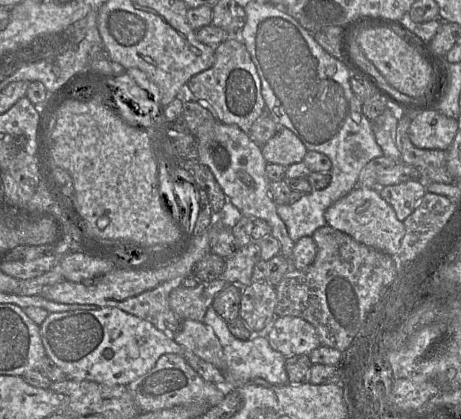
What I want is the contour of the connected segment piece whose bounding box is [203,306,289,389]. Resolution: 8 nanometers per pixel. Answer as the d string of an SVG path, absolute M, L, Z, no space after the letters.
M211 306L206 311L203 323L214 331L222 345L226 360L226 369L221 372L225 378L226 389L240 388L255 378L262 378L272 385L285 385L289 383L285 368L286 357L271 347L265 334L255 334L249 340L236 338L229 331L228 323Z

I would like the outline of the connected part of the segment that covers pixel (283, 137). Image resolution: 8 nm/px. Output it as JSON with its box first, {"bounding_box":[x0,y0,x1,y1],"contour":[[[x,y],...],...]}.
{"bounding_box":[261,128,306,167],"contour":[[[281,128],[265,145],[261,147],[267,163],[288,167],[303,161],[306,155],[305,145],[288,128]]]}

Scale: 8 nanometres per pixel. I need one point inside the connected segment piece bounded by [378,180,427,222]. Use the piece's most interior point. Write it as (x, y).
(403, 198)

